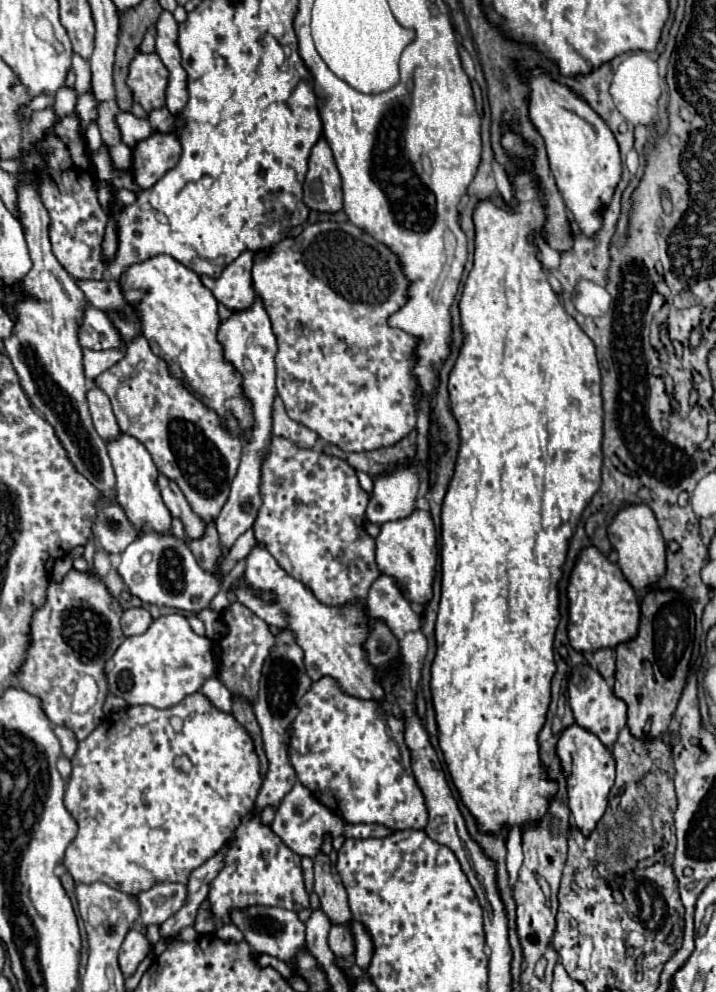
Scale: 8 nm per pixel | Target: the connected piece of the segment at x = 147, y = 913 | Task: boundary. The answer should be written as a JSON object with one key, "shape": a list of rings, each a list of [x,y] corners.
{"shape":[[[156,884],[146,892],[140,892],[138,902],[142,906],[140,924],[162,924],[166,918],[176,914],[182,908],[182,902],[186,902],[186,884]]]}

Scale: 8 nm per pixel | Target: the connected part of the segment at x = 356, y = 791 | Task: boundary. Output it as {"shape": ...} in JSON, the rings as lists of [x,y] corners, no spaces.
{"shape":[[[322,678],[318,682],[312,684],[312,688],[302,696],[300,700],[300,712],[292,724],[292,738],[288,742],[288,750],[290,750],[290,760],[292,760],[292,766],[298,774],[298,780],[314,794],[314,798],[318,798],[318,802],[322,802],[328,810],[332,810],[334,814],[338,814],[340,818],[344,818],[346,822],[350,824],[382,824],[382,826],[388,826],[392,830],[406,830],[406,828],[412,828],[412,830],[424,830],[426,828],[426,804],[424,804],[424,796],[414,780],[414,774],[412,774],[412,768],[410,768],[410,752],[404,744],[404,722],[394,718],[394,716],[388,716],[380,704],[376,700],[358,700],[354,696],[348,696],[344,694],[338,684],[332,680],[332,678]]]}

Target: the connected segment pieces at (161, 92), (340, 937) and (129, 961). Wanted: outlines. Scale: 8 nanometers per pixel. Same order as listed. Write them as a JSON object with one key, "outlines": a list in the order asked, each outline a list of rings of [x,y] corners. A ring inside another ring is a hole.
{"outlines":[[[[136,50],[136,56],[128,64],[126,84],[132,90],[134,102],[138,102],[146,112],[162,108],[166,104],[168,70],[156,52],[144,54]]],[[[334,924],[328,934],[328,944],[330,944],[330,950],[334,952],[334,956],[340,956],[340,958],[354,956],[356,948],[354,948],[354,938],[352,938],[352,932],[348,926]]],[[[132,928],[126,934],[126,940],[124,940],[122,948],[120,948],[120,968],[122,968],[124,976],[132,976],[136,972],[138,964],[148,956],[150,948],[152,946],[150,946],[148,938],[142,932]]]]}

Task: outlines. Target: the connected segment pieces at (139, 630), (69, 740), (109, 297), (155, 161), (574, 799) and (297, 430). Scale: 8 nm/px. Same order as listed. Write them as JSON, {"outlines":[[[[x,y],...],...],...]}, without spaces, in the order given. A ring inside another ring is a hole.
{"outlines":[[[[126,610],[122,620],[120,620],[124,636],[144,634],[148,630],[150,622],[152,622],[152,616],[148,610]]],[[[56,726],[54,732],[56,732],[56,736],[58,736],[60,744],[62,744],[62,752],[64,752],[64,756],[66,756],[66,758],[72,758],[74,752],[76,752],[76,746],[78,746],[74,732],[72,732],[70,728],[62,728],[62,726]]],[[[76,280],[78,288],[84,292],[88,304],[104,312],[120,312],[124,308],[124,296],[116,280]]],[[[154,132],[148,140],[142,140],[134,146],[132,174],[142,190],[154,186],[168,170],[176,166],[180,158],[180,140],[178,134],[160,134]]],[[[578,724],[566,728],[558,740],[556,754],[560,758],[562,772],[566,776],[568,788],[568,808],[574,816],[574,826],[584,834],[590,836],[602,818],[608,806],[608,792],[614,784],[614,758],[612,752],[588,730],[580,728]]],[[[278,396],[274,400],[274,436],[290,440],[298,448],[314,448],[316,440],[318,440],[318,434],[314,434],[306,426],[300,426],[298,422],[288,418],[288,414],[284,410],[284,404]]]]}

